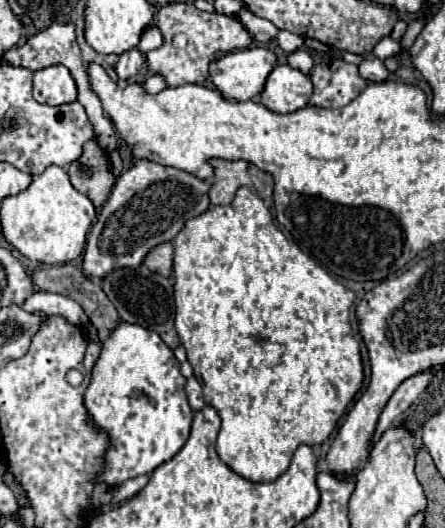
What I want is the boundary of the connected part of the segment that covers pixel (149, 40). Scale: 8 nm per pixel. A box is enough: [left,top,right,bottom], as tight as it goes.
[139,27,163,55]

